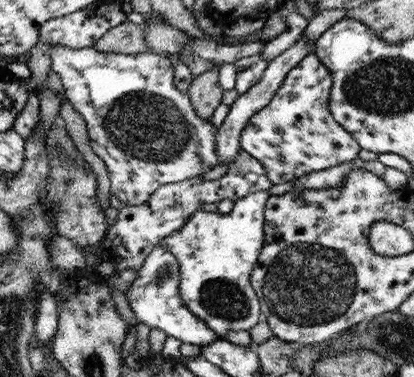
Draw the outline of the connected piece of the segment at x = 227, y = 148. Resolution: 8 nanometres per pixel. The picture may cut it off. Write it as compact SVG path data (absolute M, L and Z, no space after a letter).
M303 36L293 47L285 50L279 57L269 61L269 67L265 70L264 77L260 79L255 86L252 86L247 93L239 95L236 101L230 105L229 112L223 120L219 129L217 129L216 151L220 155L221 162L229 164L238 152L242 150L240 146L240 137L243 131L247 128L248 122L254 114L264 109L275 97L281 83L287 77L287 74L308 54L311 54L315 49L315 43L311 43L307 37Z

